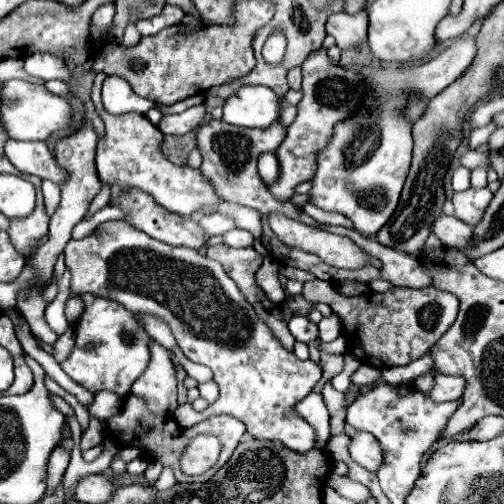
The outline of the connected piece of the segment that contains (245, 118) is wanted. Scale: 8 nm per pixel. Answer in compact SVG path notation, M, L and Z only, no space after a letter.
M244 85L224 101L222 119L238 127L268 127L278 119L280 101L264 85Z

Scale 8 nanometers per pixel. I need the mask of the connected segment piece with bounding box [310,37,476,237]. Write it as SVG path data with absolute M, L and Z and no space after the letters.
M458 37L432 61L418 67L404 69L370 69L362 67L360 73L372 87L372 101L366 103L366 111L356 113L348 121L336 125L336 133L324 153L318 157L318 169L312 179L310 203L322 209L338 211L354 221L354 229L362 237L374 237L396 209L400 191L404 187L410 157L412 157L412 123L400 117L400 109L406 105L412 93L430 101L450 83L454 83L476 57L476 37Z

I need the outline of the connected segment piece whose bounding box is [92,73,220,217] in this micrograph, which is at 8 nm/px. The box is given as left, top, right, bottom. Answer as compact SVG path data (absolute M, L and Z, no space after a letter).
M96 73L94 85L92 85L92 101L94 101L96 113L104 121L104 137L98 139L98 147L96 147L96 171L102 185L110 185L110 187L120 185L124 191L140 189L152 195L154 201L164 209L186 217L200 213L204 205L218 203L220 199L214 195L212 185L202 177L198 169L176 167L162 155L160 145L164 135L144 115L140 113L110 115L104 111L100 101L100 89L104 79L106 79L104 73Z

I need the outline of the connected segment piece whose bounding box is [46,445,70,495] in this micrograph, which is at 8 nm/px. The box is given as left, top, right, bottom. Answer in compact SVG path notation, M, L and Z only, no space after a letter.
M60 445L52 451L50 459L48 459L48 495L56 489L56 485L62 481L62 475L68 467L68 461L70 461L70 453Z

